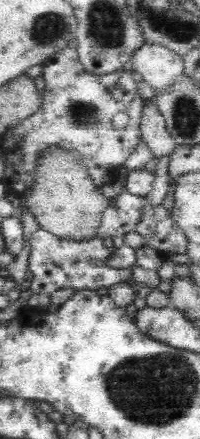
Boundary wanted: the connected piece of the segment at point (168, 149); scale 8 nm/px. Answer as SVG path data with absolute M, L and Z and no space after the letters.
M150 100L143 107L140 129L141 139L148 144L153 157L169 157L178 146L165 126L165 118Z

